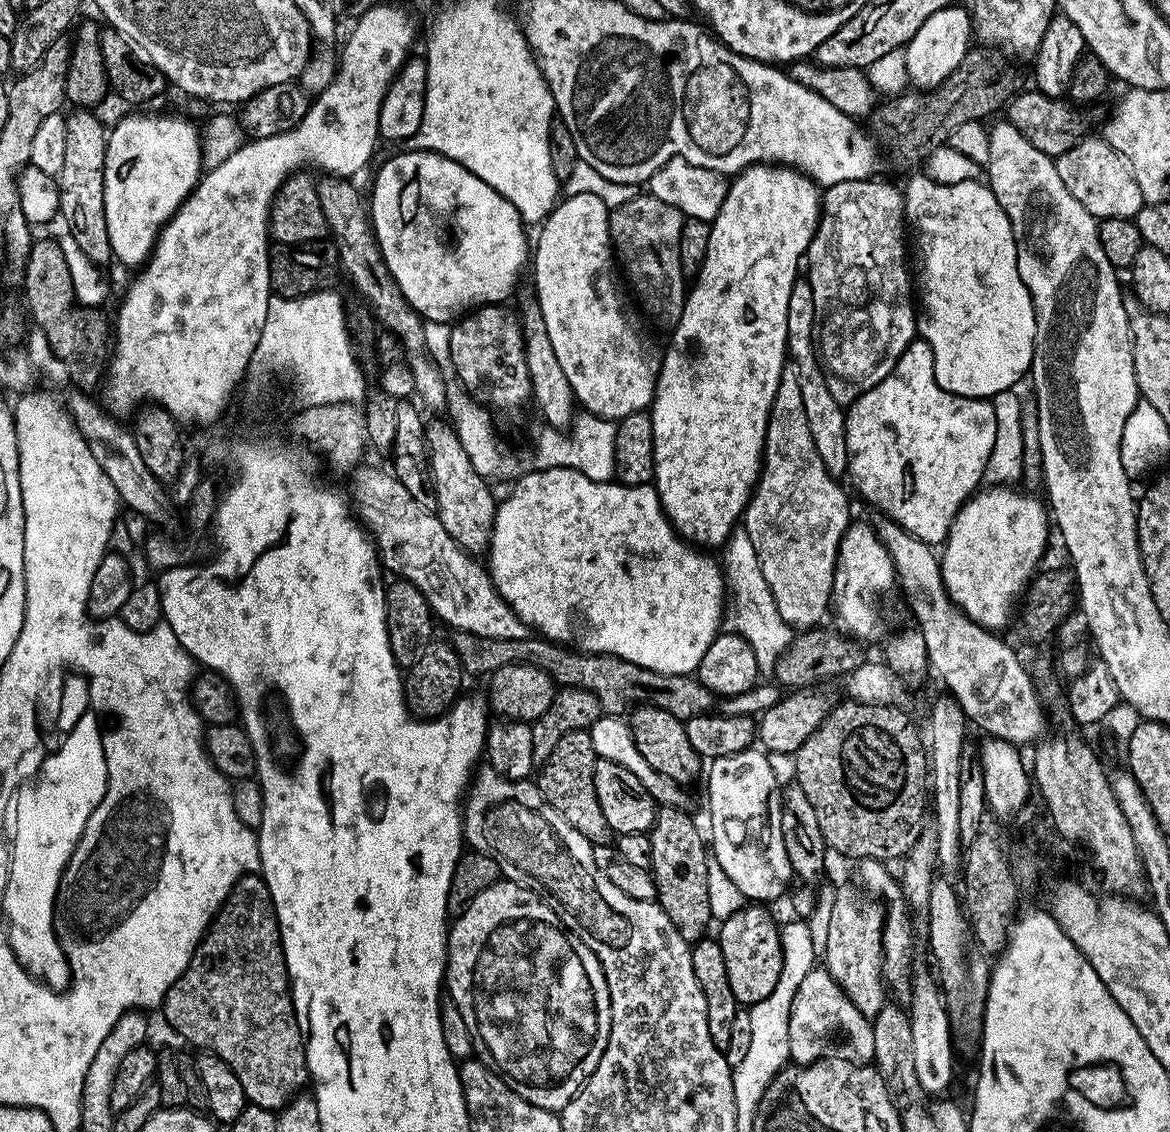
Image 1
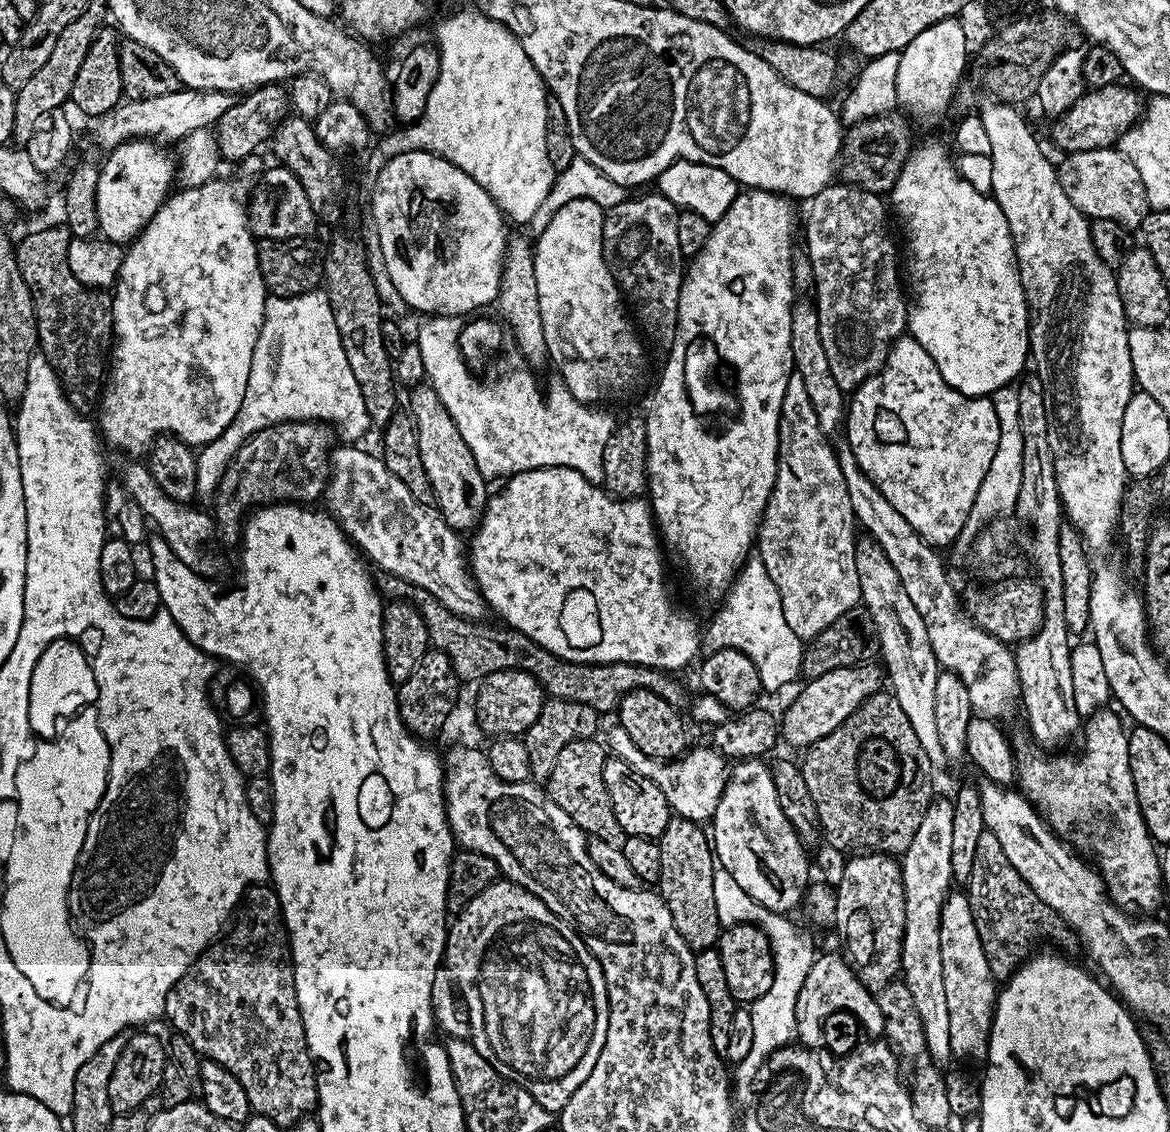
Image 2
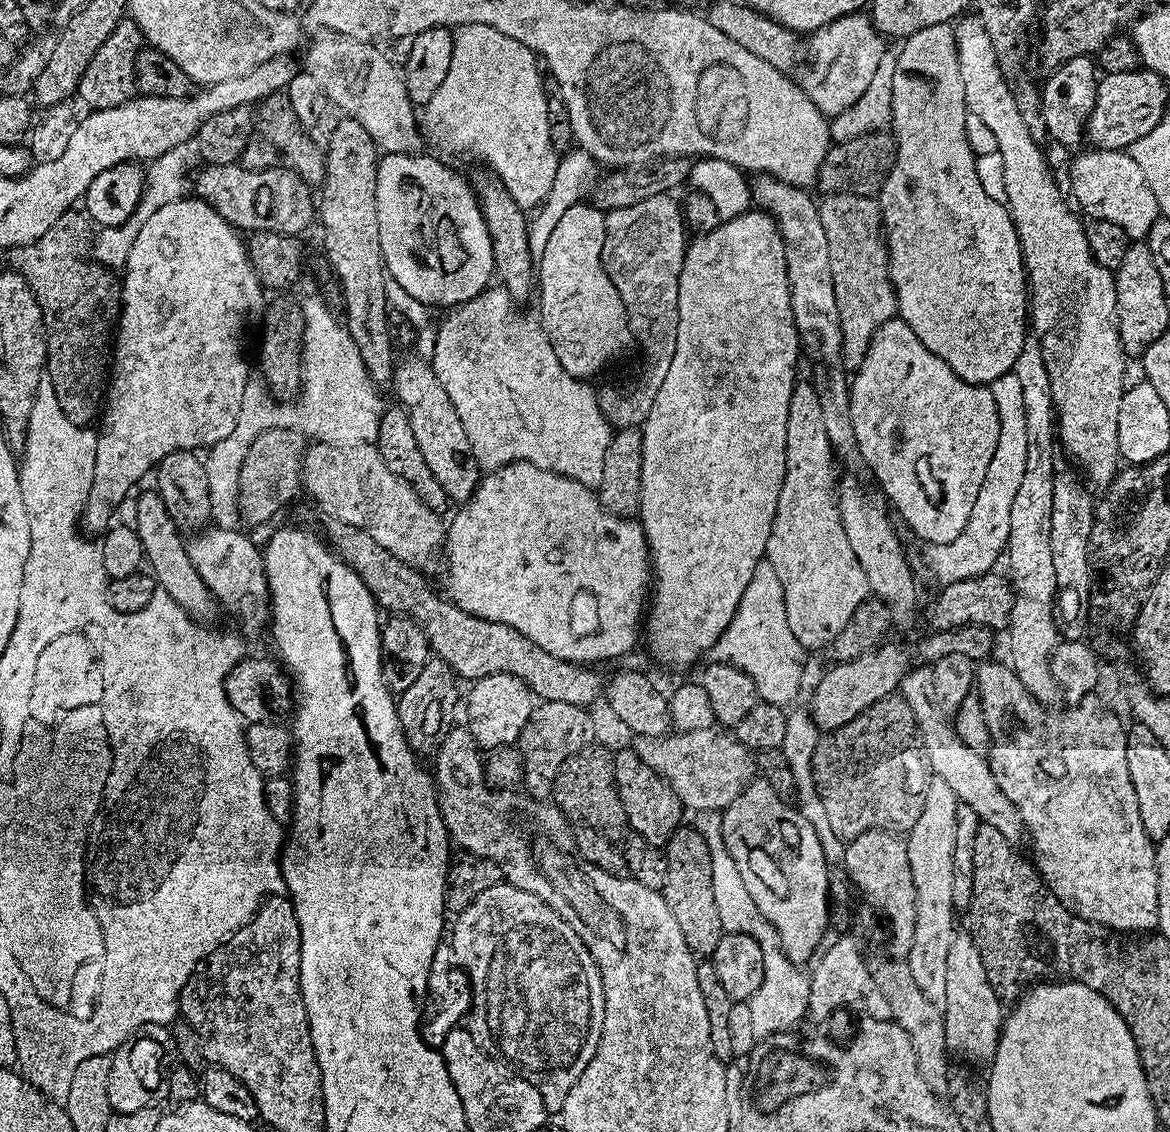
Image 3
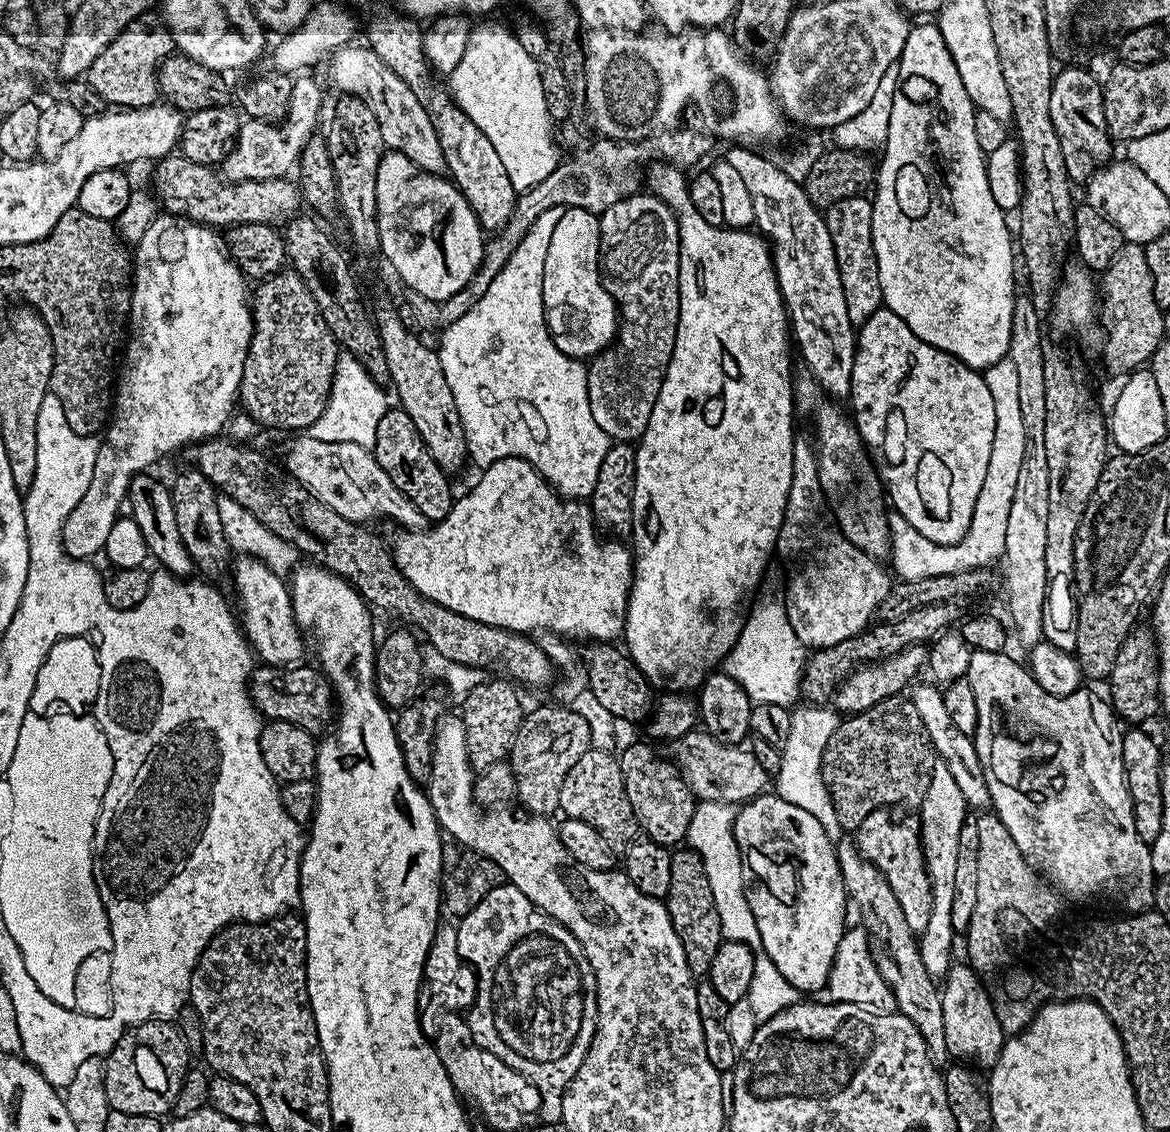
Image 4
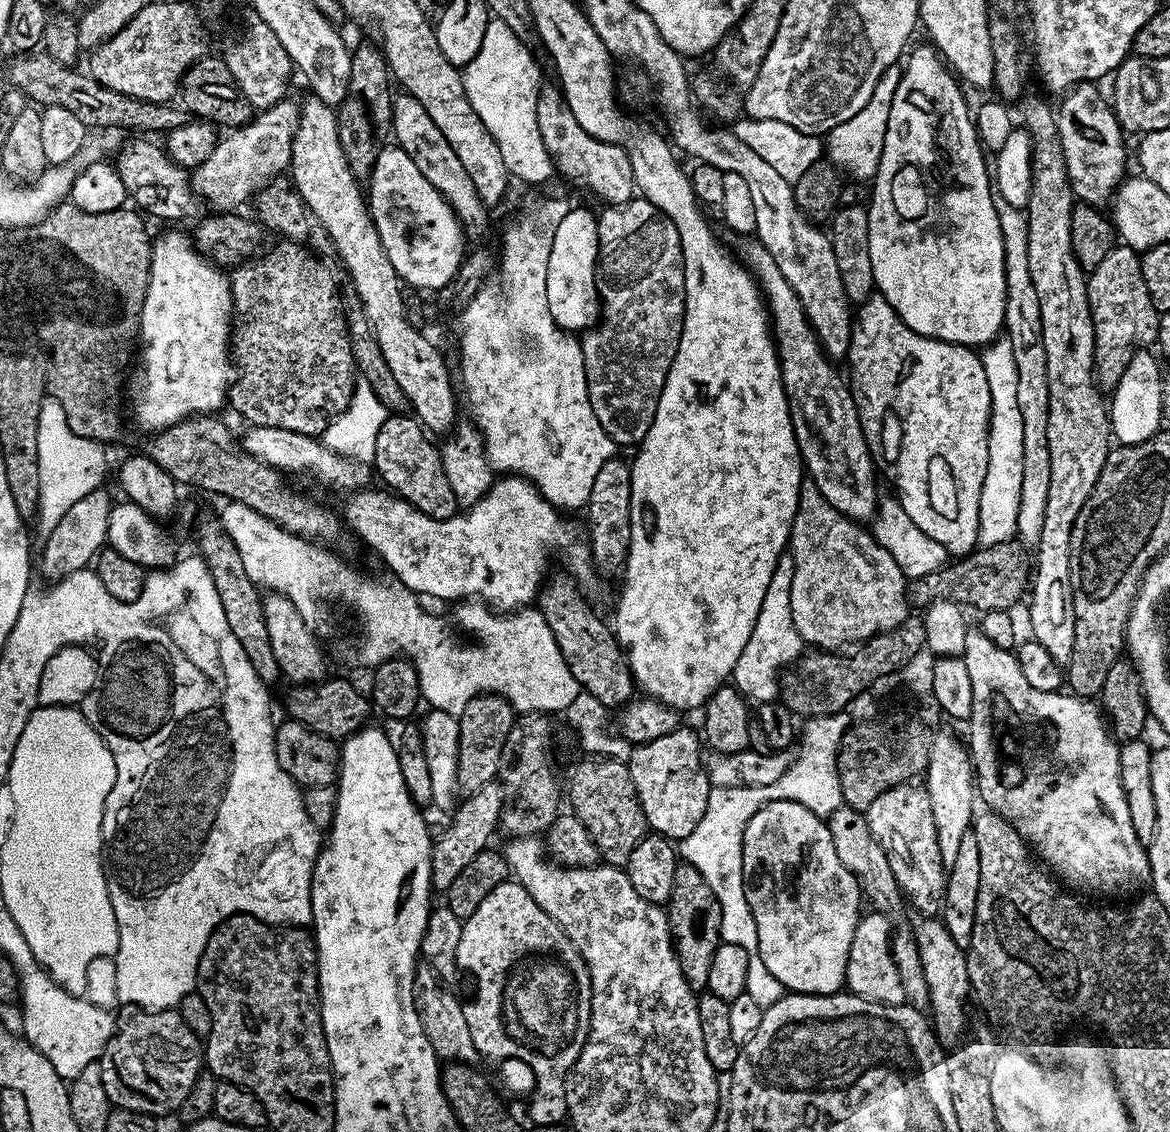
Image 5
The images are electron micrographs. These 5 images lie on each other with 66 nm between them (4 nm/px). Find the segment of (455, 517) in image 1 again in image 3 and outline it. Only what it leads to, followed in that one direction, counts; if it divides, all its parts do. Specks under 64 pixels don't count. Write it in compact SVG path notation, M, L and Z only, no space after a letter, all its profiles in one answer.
M412 358L395 365L391 391L396 391L399 407L406 410L410 418L410 427L414 430L414 438L418 442L418 450L422 450L422 458L426 458L426 466L430 466L430 474L438 478L438 486L448 495L449 501L463 502L476 492L476 485L482 479L482 469L474 458L474 450L470 446L470 438L466 438L466 430L462 426L462 418L458 418L458 410L454 410L454 402L450 402L450 394L446 394L446 386L438 382L438 374L427 359Z

